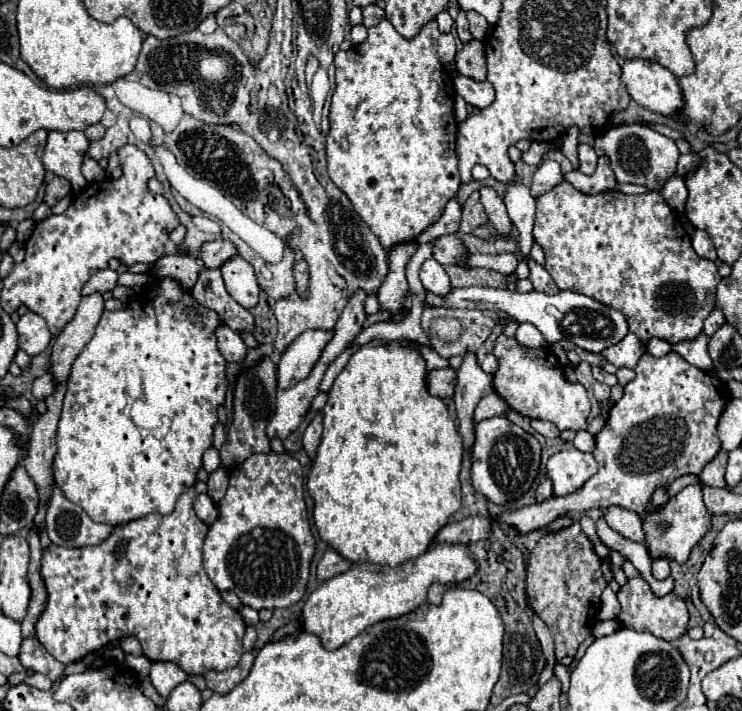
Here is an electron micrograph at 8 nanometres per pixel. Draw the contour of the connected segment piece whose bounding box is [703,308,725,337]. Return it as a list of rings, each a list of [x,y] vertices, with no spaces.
[[[715,308],[704,321],[704,333],[708,337],[711,337],[711,335],[717,331],[717,328],[723,325],[723,322],[725,322],[725,317],[721,314],[721,310]]]

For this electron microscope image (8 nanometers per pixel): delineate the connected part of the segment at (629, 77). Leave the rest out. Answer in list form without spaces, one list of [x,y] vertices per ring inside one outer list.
[[[633,58],[621,66],[621,82],[629,96],[643,108],[677,118],[683,106],[677,76],[653,60]]]

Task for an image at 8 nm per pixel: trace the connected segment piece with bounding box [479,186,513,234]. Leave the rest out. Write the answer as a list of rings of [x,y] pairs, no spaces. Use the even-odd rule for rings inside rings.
[[[483,186],[479,190],[479,194],[481,194],[481,204],[483,204],[483,208],[487,212],[487,218],[493,224],[493,228],[499,234],[509,234],[511,228],[513,228],[513,222],[509,220],[507,210],[505,210],[505,204],[499,198],[499,194],[493,188],[489,188],[489,186]]]

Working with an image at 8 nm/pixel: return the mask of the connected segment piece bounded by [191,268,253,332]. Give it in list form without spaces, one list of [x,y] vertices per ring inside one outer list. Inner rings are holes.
[[[203,268],[195,286],[191,288],[191,296],[205,308],[215,310],[219,318],[235,332],[253,330],[253,314],[249,314],[243,306],[239,306],[229,292],[225,290],[223,278],[219,270]]]

